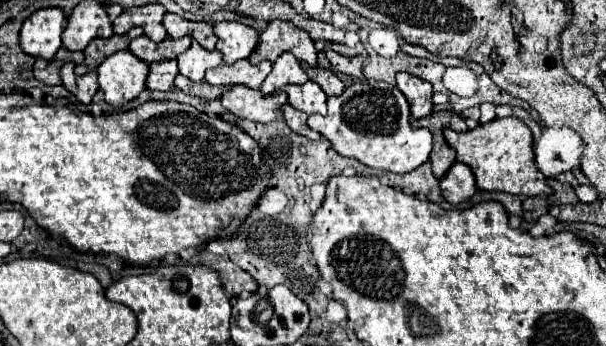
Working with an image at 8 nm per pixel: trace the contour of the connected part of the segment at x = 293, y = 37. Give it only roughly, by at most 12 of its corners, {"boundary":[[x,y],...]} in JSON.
{"boundary":[[270,21],[250,61],[276,61],[290,51],[316,67],[310,35],[290,21]]}

